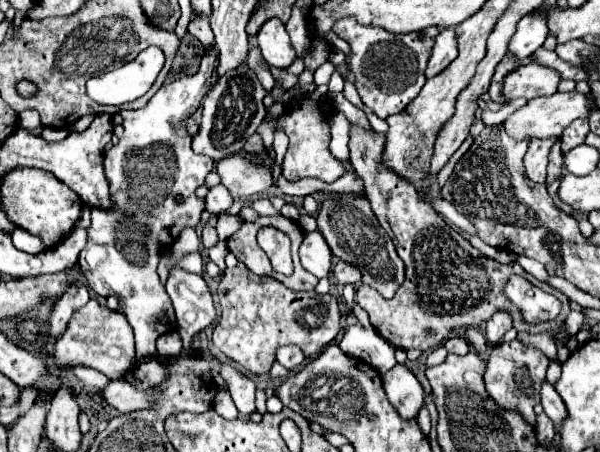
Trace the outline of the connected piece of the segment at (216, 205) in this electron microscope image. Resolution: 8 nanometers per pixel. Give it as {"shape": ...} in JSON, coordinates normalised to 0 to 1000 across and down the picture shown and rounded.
{"shape":[[[363,407],[363,412],[350,416],[350,425],[343,434],[343,469],[370,473],[370,469],[377,469],[387,456],[387,447],[390,442],[387,442],[383,425],[370,407]]]}

